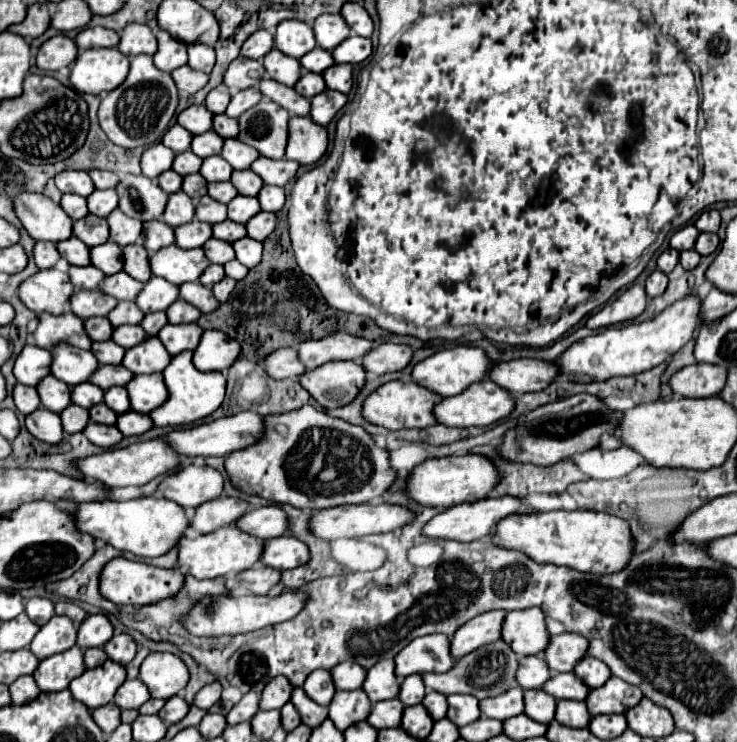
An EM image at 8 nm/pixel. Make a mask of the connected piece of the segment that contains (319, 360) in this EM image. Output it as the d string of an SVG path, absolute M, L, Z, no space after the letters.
M336 332L334 336L326 336L326 340L306 340L302 346L298 346L298 356L308 370L316 370L332 360L360 362L364 354L372 350L372 346L374 344L366 338Z

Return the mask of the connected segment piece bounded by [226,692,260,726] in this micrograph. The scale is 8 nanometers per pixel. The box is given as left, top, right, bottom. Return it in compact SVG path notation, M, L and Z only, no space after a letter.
M248 692L248 694L244 694L244 698L228 712L228 716L226 716L226 720L228 720L228 724L232 726L232 724L240 724L240 722L244 722L244 720L252 720L254 718L254 714L258 712L258 694L256 692Z

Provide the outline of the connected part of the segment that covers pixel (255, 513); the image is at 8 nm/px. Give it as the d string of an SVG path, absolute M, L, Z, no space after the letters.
M262 506L250 510L242 520L236 524L238 528L244 528L244 532L250 532L258 540L270 540L288 534L288 514L280 506Z

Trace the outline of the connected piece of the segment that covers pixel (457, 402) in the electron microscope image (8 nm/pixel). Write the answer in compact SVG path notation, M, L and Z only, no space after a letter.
M482 380L478 384L472 384L466 392L450 398L442 398L440 404L434 406L434 416L438 422L446 426L456 428L470 428L470 426L490 426L500 422L502 418L508 418L516 406L516 398L504 390L502 386L494 384L492 380Z

